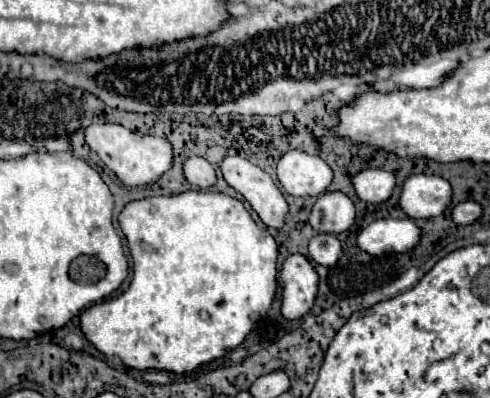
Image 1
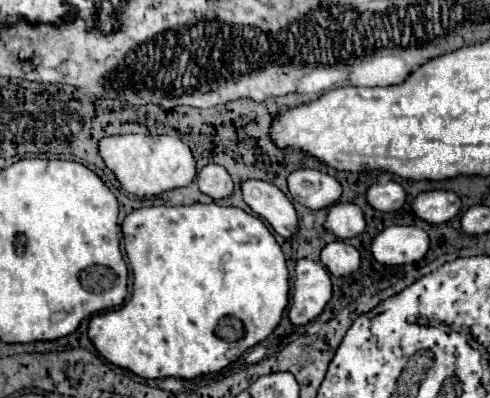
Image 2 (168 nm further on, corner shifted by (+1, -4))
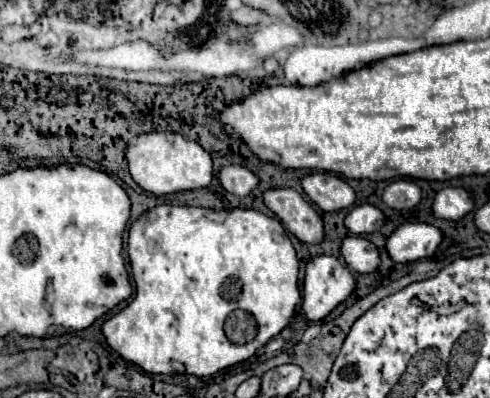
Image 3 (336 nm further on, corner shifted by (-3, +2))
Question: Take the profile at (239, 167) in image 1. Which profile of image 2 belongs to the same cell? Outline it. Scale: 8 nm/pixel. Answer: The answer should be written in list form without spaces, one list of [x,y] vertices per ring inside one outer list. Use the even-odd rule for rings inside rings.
[[[246,180],[242,182],[242,194],[244,202],[280,236],[290,238],[298,232],[298,216],[294,206],[274,184],[262,180]]]

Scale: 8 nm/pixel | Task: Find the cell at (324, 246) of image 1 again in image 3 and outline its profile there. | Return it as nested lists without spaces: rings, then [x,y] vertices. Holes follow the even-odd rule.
[[[362,236],[344,238],[342,246],[340,246],[340,254],[342,254],[344,262],[360,274],[368,274],[368,272],[376,270],[378,262],[380,262],[378,248]]]

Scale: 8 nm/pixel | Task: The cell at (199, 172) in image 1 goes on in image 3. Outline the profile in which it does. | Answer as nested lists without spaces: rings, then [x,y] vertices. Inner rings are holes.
[[[222,166],[218,172],[218,180],[224,190],[234,196],[248,196],[250,190],[258,184],[258,178],[246,166]]]

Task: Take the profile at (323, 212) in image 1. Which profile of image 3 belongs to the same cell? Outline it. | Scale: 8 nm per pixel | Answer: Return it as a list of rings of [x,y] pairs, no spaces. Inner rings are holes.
[[[360,204],[348,212],[348,216],[344,218],[344,226],[352,234],[370,234],[370,232],[378,230],[378,220],[380,220],[380,228],[382,228],[384,214],[376,206]]]

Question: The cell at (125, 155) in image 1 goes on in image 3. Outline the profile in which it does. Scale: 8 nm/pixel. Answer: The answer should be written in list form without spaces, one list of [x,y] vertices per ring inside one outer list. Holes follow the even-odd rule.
[[[176,132],[140,134],[132,144],[126,144],[126,162],[134,182],[156,196],[204,188],[212,182],[214,176],[210,154],[196,140],[188,140]]]

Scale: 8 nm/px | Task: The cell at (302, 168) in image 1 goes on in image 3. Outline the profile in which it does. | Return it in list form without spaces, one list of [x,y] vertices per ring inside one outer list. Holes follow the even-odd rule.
[[[312,172],[312,174],[304,176],[302,190],[324,212],[348,208],[356,200],[352,186],[344,178],[330,174],[330,172]]]

